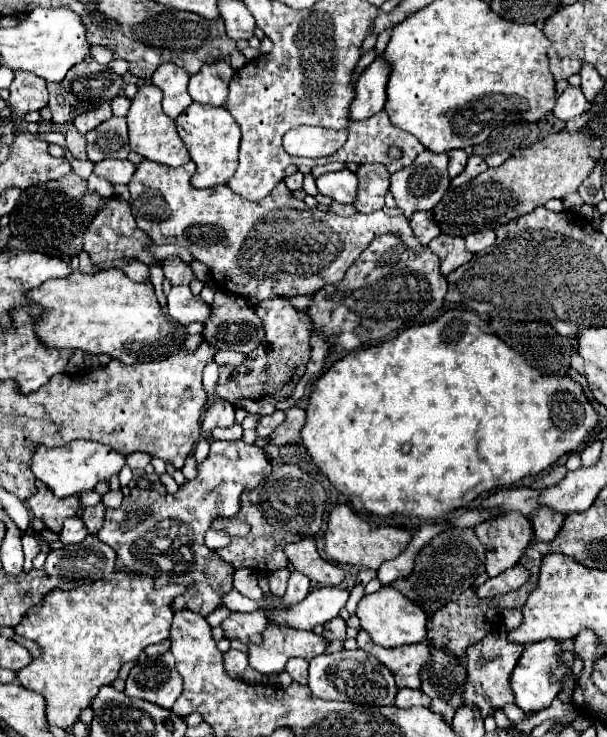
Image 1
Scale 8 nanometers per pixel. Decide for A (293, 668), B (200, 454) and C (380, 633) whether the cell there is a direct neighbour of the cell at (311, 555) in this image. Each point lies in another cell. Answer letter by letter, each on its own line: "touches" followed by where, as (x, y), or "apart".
A: apart
B: apart
C: apart

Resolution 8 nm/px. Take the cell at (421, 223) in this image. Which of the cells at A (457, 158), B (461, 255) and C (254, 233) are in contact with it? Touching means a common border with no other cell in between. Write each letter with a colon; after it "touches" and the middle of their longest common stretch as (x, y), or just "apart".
A: apart
B: touches (433, 238)
C: touches (415, 235)

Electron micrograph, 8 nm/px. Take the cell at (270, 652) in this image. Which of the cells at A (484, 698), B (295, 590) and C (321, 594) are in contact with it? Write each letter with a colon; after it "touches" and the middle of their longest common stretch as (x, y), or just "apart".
A: apart
B: apart
C: touches (289, 627)

